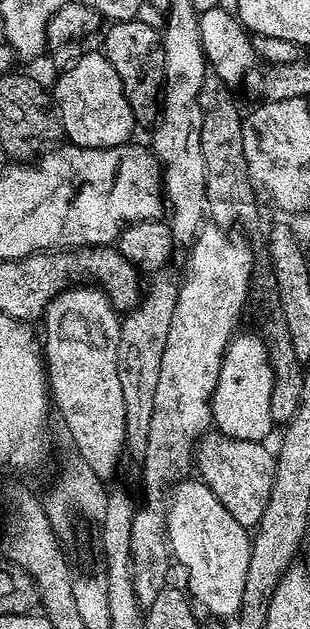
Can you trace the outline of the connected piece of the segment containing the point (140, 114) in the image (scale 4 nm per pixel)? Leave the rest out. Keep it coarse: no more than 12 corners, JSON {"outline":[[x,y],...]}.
{"outline":[[138,20],[107,26],[102,52],[141,126],[157,120],[163,43]]}

